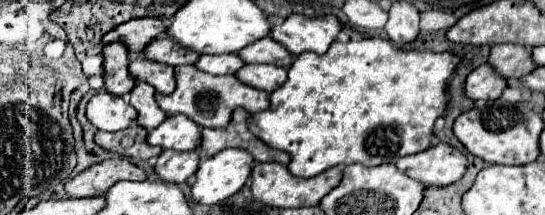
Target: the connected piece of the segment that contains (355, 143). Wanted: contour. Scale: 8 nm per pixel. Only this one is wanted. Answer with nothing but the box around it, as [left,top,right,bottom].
[249,38,459,178]

